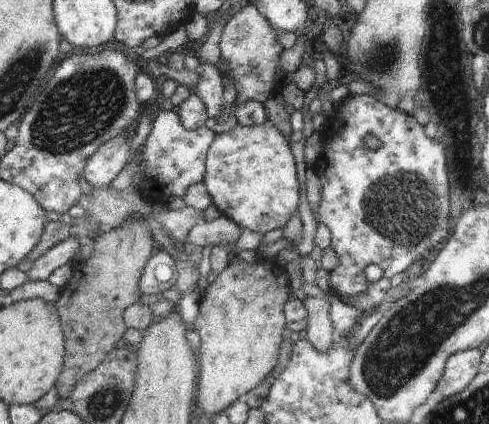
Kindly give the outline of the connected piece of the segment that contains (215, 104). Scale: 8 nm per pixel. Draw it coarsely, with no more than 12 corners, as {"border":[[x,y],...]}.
{"border":[[202,62],[196,94],[208,117],[224,109],[224,80],[218,67]]}

